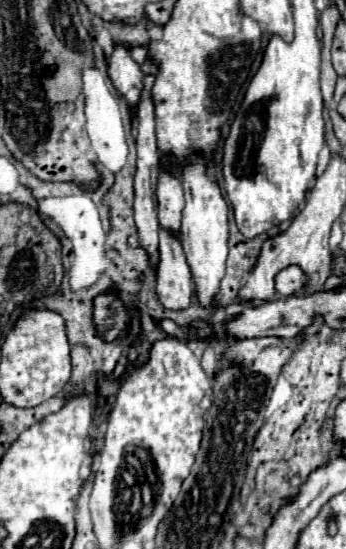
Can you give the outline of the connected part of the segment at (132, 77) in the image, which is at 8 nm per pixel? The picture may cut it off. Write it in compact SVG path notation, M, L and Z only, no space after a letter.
M115 44L115 50L107 60L107 66L113 86L127 100L129 108L135 110L135 104L139 102L139 92L143 90L143 72L139 64L131 58L129 48Z

